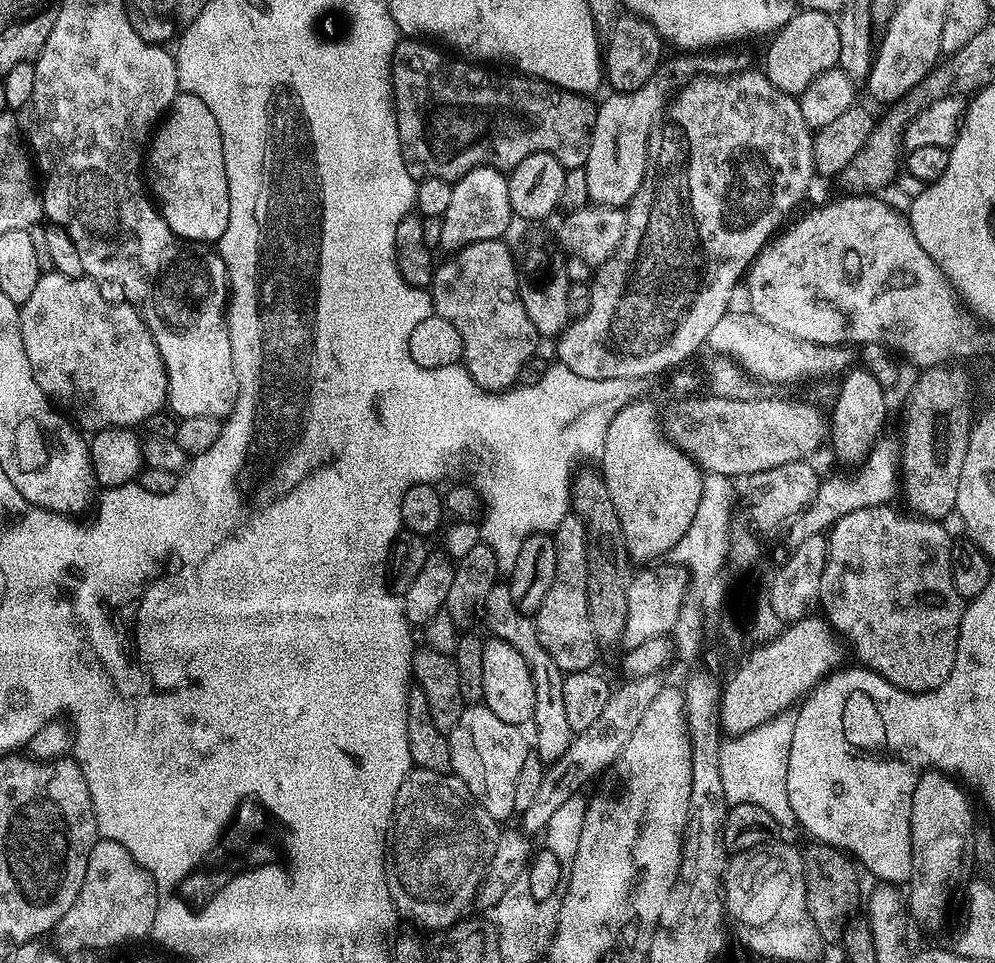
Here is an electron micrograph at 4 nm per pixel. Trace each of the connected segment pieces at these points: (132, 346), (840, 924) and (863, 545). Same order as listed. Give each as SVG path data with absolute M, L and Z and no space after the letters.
M57 272L43 273L30 298L19 305L22 346L34 370L34 382L65 413L73 424L89 433L103 428L132 428L165 407L168 379L160 352L139 311L127 302L115 308L100 293L101 285L91 278L66 278Z
M819 842L809 843L809 848L803 849L804 881L806 882L806 906L810 910L810 918L814 918L814 926L818 926L818 934L824 939L825 945L832 946L843 938L849 921L852 920L855 908L860 904L860 876L861 869L855 859L841 848Z
M881 506L878 508L867 508L866 510L854 510L854 514L846 514L838 518L838 522L833 524L827 533L828 553L826 554L826 570L822 570L822 582L820 583L820 594L818 604L821 604L822 615L837 633L856 651L856 656L861 665L871 668L886 682L898 686L903 692L913 694L931 694L940 688L950 678L950 670L954 670L954 658L958 650L958 634L960 633L960 623L962 614L966 607L964 597L958 594L954 586L952 577L952 567L950 566L950 554L952 553L953 537L948 536L948 532L943 527L943 523L935 520L925 520L922 516L909 514L907 511L899 512L896 506Z

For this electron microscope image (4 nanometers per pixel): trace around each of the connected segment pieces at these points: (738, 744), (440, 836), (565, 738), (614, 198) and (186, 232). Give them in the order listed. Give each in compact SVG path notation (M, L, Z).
M795 715L775 716L770 722L754 726L754 730L746 730L741 736L725 739L720 745L718 758L722 790L726 790L729 805L762 806L782 830L797 827L794 806L790 806L790 794L786 790L790 742L794 742L795 725Z
M413 767L408 777L402 782L402 786L398 789L398 798L394 798L394 810L390 821L390 835L386 840L386 859L384 862L384 873L386 874L386 882L388 889L392 895L392 901L396 907L397 913L401 917L404 916L408 920L413 920L416 924L421 924L424 928L444 928L451 929L452 925L457 923L465 915L464 912L469 907L473 907L476 899L476 891L480 885L480 879L484 876L484 870L488 867L490 858L492 857L492 847L496 844L496 838L502 831L501 825L494 818L490 818L490 814L486 814L486 810L482 810L480 803L476 801L470 794L470 790L464 783L456 777L455 774L447 772L435 772L434 770L426 770L425 768Z
M498 582L494 585L482 608L482 616L488 619L488 628L492 631L489 633L497 640L510 642L510 646L514 646L514 650L518 650L518 654L522 654L522 658L526 658L530 666L530 674L534 678L534 714L530 724L531 727L536 727L535 755L545 762L562 758L574 737L570 722L566 718L566 710L563 708L562 682L566 674L560 669L558 662L554 662L554 658L546 654L546 646L538 642L535 619L521 608L517 608L507 583Z
M664 62L638 90L608 94L598 104L590 138L590 154L584 164L591 203L611 208L631 205L636 191L643 186L644 177L648 175L648 138L658 117L667 109L670 97L681 84L682 80L672 73L668 62Z
M180 92L170 111L155 129L146 152L146 176L150 181L150 192L158 205L164 221L175 236L197 242L218 242L230 222L230 190L226 182L226 162L222 158L222 134L214 114L202 98L189 92Z

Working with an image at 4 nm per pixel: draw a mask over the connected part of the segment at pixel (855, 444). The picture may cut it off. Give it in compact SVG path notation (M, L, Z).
M853 366L843 373L836 392L836 405L830 409L830 444L844 460L859 461L875 443L874 436L881 430L888 416L885 387L867 366Z

